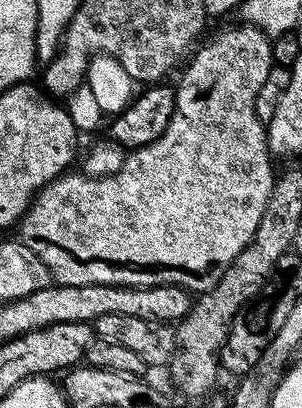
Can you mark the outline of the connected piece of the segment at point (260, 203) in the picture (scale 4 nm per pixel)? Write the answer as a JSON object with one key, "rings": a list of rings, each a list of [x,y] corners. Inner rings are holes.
{"rings":[[[238,23],[237,28],[224,28],[220,36],[216,36],[200,53],[187,61],[183,69],[184,77],[180,84],[175,85],[176,90],[176,113],[166,126],[166,130],[156,140],[148,144],[141,144],[135,150],[129,151],[124,157],[124,164],[116,173],[109,176],[94,176],[69,170],[62,176],[56,177],[51,184],[40,189],[32,200],[24,215],[20,217],[18,225],[19,239],[21,243],[29,246],[38,258],[42,259],[47,266],[49,275],[56,284],[82,286],[82,285],[122,285],[124,287],[148,288],[154,285],[179,284],[188,291],[199,294],[208,292],[220,280],[222,274],[229,268],[230,262],[238,258],[240,251],[252,241],[252,236],[258,230],[258,222],[266,210],[266,202],[272,193],[274,183],[274,171],[272,172],[273,153],[268,143],[268,133],[261,117],[256,110],[256,95],[266,82],[272,63],[272,40],[252,24]]]}

